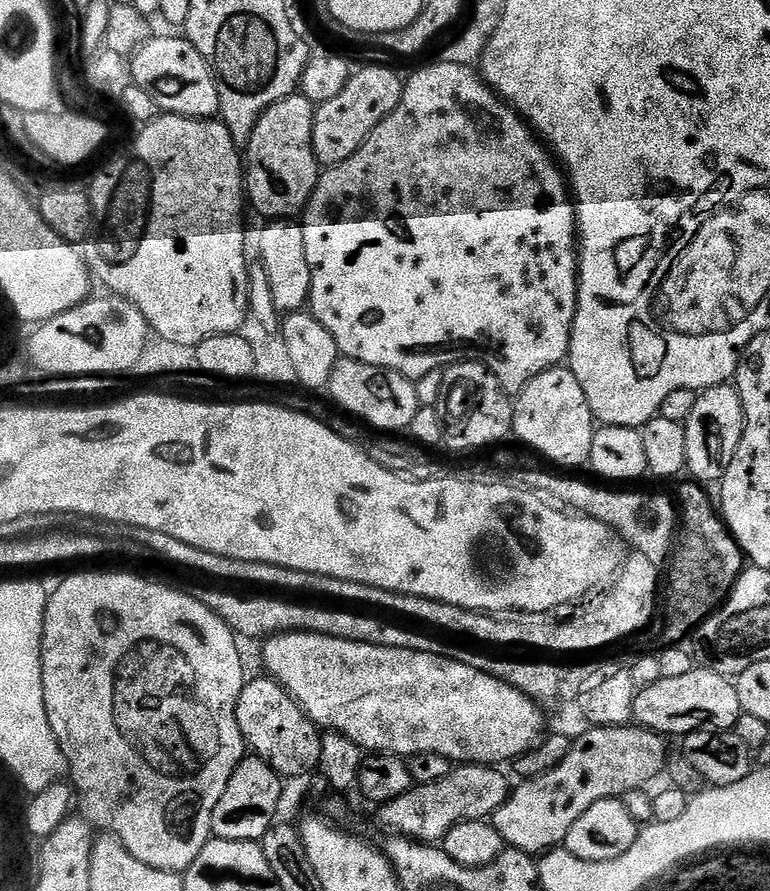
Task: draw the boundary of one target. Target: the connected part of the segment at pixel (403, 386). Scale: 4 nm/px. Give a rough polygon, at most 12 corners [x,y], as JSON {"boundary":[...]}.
{"boundary":[[342,358],[327,391],[388,432],[422,406],[402,374]]}

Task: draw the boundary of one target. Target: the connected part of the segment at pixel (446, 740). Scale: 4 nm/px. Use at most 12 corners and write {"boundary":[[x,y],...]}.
{"boundary":[[279,632],[264,668],[368,754],[504,766],[540,705],[434,654]]}

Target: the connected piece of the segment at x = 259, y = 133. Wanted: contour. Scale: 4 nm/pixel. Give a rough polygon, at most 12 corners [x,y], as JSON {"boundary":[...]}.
{"boundary":[[299,94],[262,114],[246,196],[269,221],[301,215],[322,169],[316,109]]}

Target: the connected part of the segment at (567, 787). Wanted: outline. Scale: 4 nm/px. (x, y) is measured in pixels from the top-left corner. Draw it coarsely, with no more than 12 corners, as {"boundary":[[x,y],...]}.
{"boundary":[[648,728],[587,729],[490,823],[529,854],[668,760]]}

